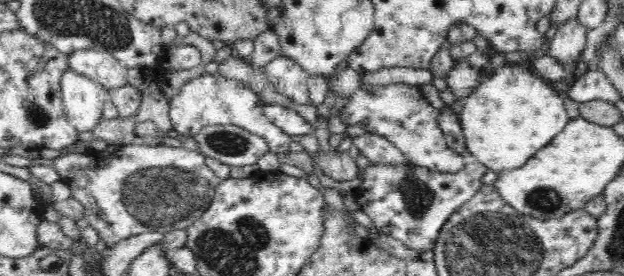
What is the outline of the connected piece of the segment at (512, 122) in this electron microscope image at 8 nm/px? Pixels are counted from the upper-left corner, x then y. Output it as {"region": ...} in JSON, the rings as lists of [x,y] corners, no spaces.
{"region":[[[506,63],[496,68],[490,76],[479,81],[470,94],[461,99],[462,110],[459,113],[458,123],[466,148],[474,155],[475,160],[494,172],[500,169],[514,169],[515,166],[522,165],[540,147],[548,145],[571,120],[559,92],[559,86],[550,84],[535,72],[520,69],[515,63]]]}

